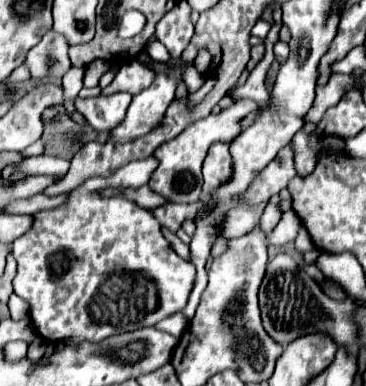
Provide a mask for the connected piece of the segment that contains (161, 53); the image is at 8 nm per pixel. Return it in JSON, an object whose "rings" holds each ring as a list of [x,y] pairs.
{"rings":[[[157,40],[147,46],[147,52],[148,55],[156,61],[166,63],[170,59],[170,54],[166,47]]]}

